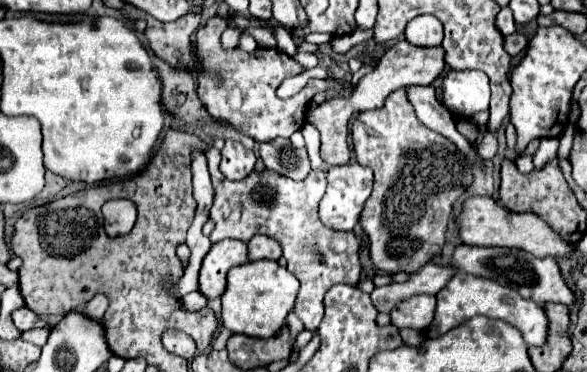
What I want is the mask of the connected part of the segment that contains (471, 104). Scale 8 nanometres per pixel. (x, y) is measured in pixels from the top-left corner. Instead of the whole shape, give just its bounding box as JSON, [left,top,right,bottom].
[443,70,490,116]

